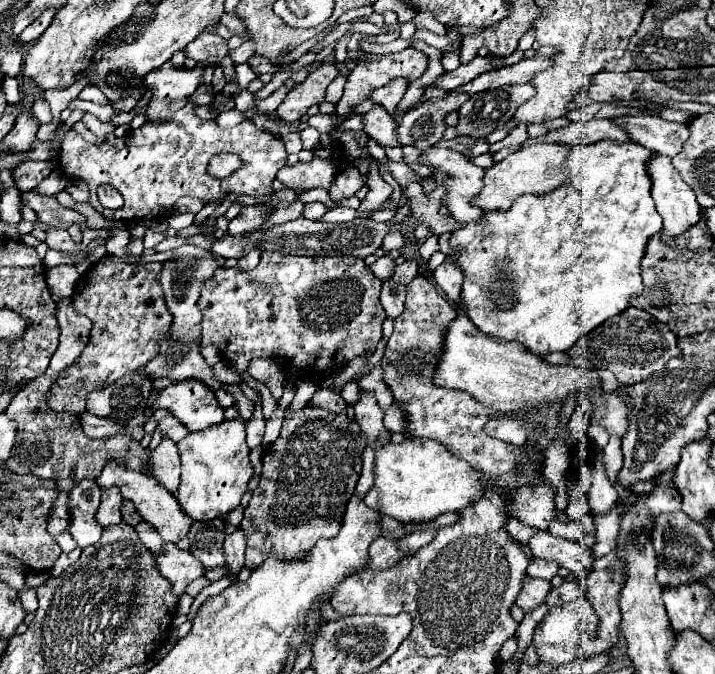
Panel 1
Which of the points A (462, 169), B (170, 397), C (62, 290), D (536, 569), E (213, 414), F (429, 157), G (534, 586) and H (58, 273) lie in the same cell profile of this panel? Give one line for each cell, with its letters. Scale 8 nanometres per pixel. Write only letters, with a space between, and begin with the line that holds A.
A F
B E
C H
D
G

